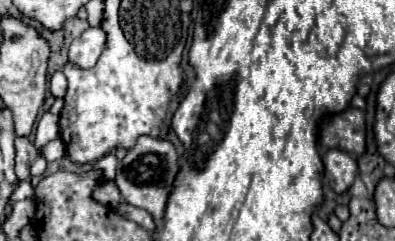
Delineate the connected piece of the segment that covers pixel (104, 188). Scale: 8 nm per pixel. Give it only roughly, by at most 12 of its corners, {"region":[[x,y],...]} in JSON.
{"region":[[114,181],[94,189],[96,201],[108,207],[120,203],[120,191]]}

